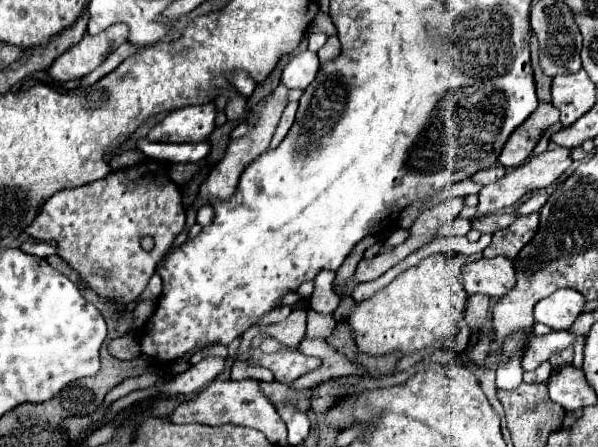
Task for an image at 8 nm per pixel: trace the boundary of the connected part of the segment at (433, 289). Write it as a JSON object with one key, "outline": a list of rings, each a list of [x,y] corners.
{"outline":[[[435,253],[397,275],[371,299],[361,301],[347,323],[355,331],[359,351],[367,355],[385,355],[389,351],[409,355],[435,341],[453,339],[459,331],[457,323],[461,319],[465,301],[467,293],[455,277],[453,267],[447,263],[447,257],[443,253]]]}

